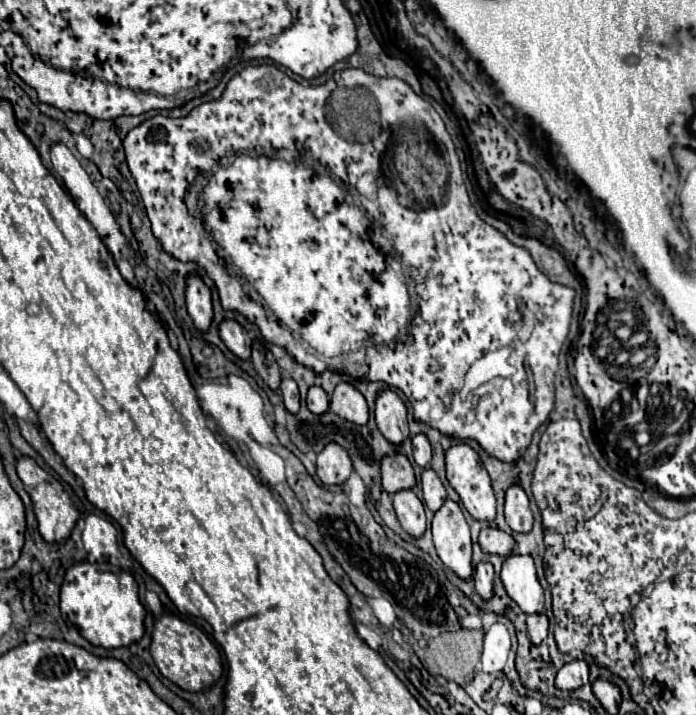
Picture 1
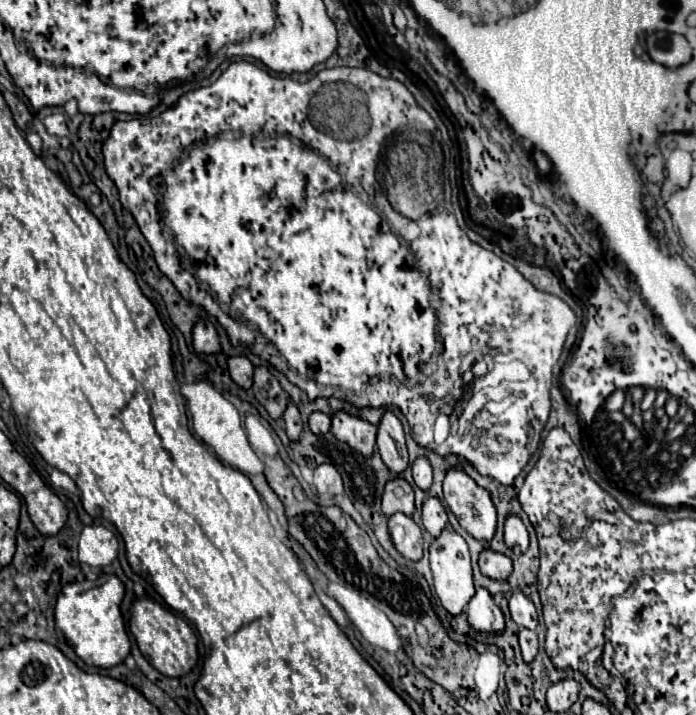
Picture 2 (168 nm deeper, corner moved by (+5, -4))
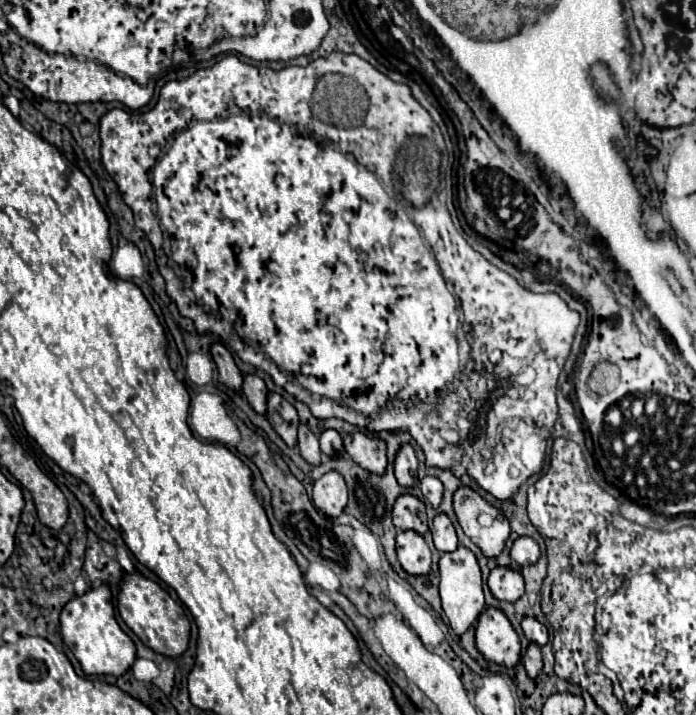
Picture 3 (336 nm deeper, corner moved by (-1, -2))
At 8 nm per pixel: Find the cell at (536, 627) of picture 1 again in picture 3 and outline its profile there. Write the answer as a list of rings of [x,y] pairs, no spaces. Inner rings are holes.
[[[529,644],[525,656],[523,656],[523,666],[527,670],[529,678],[537,678],[541,668],[543,668],[543,660],[541,660],[541,648],[537,644]]]

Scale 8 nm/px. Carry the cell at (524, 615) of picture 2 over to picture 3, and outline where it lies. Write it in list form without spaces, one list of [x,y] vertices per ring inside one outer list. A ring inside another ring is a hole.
[[[523,618],[521,628],[523,628],[527,640],[531,640],[531,642],[535,642],[539,646],[545,646],[547,644],[547,640],[549,640],[547,628],[541,622],[537,622],[535,618]]]

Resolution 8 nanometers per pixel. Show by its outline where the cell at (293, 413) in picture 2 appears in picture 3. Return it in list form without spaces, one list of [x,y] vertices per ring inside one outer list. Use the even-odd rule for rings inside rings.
[[[299,426],[299,444],[297,444],[301,456],[311,464],[311,466],[319,466],[321,464],[321,448],[319,448],[319,440],[317,436],[307,428],[307,426]]]

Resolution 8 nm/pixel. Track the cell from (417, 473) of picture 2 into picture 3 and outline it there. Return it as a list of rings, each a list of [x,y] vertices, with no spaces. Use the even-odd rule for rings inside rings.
[[[425,476],[425,478],[421,480],[419,488],[421,488],[423,496],[431,502],[431,506],[433,506],[433,508],[439,508],[441,498],[443,498],[443,484],[441,484],[437,478],[433,478],[433,476]]]

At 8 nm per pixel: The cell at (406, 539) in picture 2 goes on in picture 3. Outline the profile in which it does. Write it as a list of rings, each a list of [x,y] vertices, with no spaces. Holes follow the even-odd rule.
[[[411,530],[397,534],[397,558],[401,568],[411,576],[425,576],[431,572],[429,546]]]

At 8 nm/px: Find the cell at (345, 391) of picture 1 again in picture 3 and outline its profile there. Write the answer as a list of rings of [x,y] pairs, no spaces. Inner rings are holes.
[[[361,432],[345,436],[345,450],[355,464],[363,470],[383,476],[387,470],[387,456],[385,456],[385,442],[379,438],[369,438]]]

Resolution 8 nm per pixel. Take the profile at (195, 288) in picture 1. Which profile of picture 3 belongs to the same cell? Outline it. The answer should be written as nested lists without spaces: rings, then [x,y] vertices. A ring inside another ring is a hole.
[[[217,342],[217,344],[213,344],[213,348],[211,348],[211,356],[213,356],[213,360],[215,360],[215,364],[217,364],[217,370],[219,370],[219,382],[225,384],[227,388],[235,390],[235,392],[241,392],[243,374],[241,374],[239,368],[235,366],[235,362],[233,362],[229,350],[227,350],[221,342]]]

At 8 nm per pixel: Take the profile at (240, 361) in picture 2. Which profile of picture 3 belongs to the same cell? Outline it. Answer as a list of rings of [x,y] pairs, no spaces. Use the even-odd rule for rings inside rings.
[[[245,376],[243,378],[243,394],[247,396],[251,408],[257,414],[265,416],[265,412],[267,412],[267,388],[265,388],[263,380],[257,376]]]

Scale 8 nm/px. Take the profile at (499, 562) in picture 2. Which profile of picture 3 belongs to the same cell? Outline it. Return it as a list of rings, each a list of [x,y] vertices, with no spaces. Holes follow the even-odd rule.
[[[497,566],[491,572],[487,584],[489,584],[491,594],[503,602],[517,602],[525,592],[521,574],[511,568],[503,568],[503,566]]]

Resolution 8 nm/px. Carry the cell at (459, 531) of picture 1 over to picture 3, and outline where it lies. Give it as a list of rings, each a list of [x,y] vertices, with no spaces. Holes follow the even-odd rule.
[[[459,546],[453,554],[443,554],[439,560],[439,572],[441,572],[441,600],[443,600],[443,612],[449,618],[449,624],[455,634],[463,634],[467,628],[471,628],[481,612],[485,610],[485,600],[483,600],[483,588],[481,588],[481,570],[479,564],[473,556],[473,552],[465,546]]]

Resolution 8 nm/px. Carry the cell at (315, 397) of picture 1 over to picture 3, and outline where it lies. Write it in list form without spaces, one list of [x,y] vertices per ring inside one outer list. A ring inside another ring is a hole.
[[[323,430],[323,434],[319,436],[321,442],[321,450],[323,454],[335,458],[335,456],[345,456],[345,448],[343,448],[343,440],[339,436],[339,432],[335,430]]]

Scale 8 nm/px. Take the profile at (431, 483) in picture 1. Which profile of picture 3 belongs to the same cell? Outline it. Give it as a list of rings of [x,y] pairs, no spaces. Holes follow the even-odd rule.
[[[437,514],[435,520],[433,520],[433,542],[435,542],[435,548],[445,554],[445,552],[455,552],[457,546],[459,546],[459,540],[457,540],[457,534],[455,534],[455,528],[451,524],[451,520],[445,516],[445,514]]]

